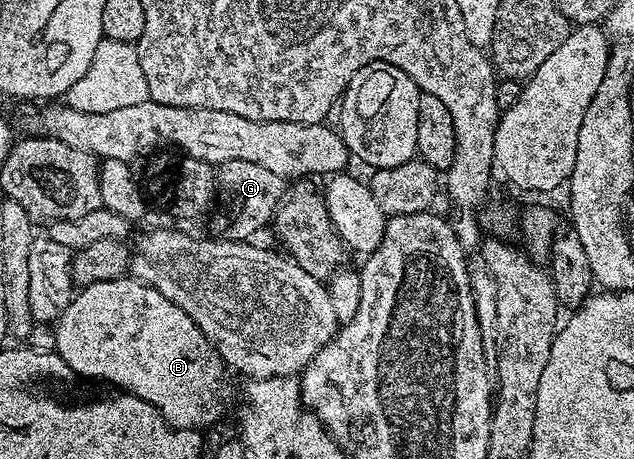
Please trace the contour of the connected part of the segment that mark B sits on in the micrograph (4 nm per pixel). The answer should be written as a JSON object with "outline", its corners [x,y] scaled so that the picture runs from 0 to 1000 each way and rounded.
{"outline":[[[213,606],[169,610],[167,614],[148,614],[142,623],[125,630],[110,658],[110,667],[104,667],[104,675],[95,686],[93,697],[87,699],[85,715],[88,715],[85,763],[101,782],[104,797],[110,797],[110,806],[121,821],[140,819],[145,828],[172,828],[177,834],[172,839],[205,854],[210,863],[241,880],[256,902],[259,917],[274,932],[315,937],[320,935],[320,924],[334,924],[345,911],[347,895],[353,889],[352,876],[347,874],[353,863],[353,810],[356,813],[353,786],[347,782],[347,773],[341,769],[341,756],[328,743],[325,728],[319,728],[319,719],[312,719],[306,693],[300,693],[300,684],[293,684],[293,675],[281,675],[281,667],[274,667],[274,658],[268,658],[268,649],[249,641],[249,632],[243,632],[233,619],[226,619],[222,610]]]}

